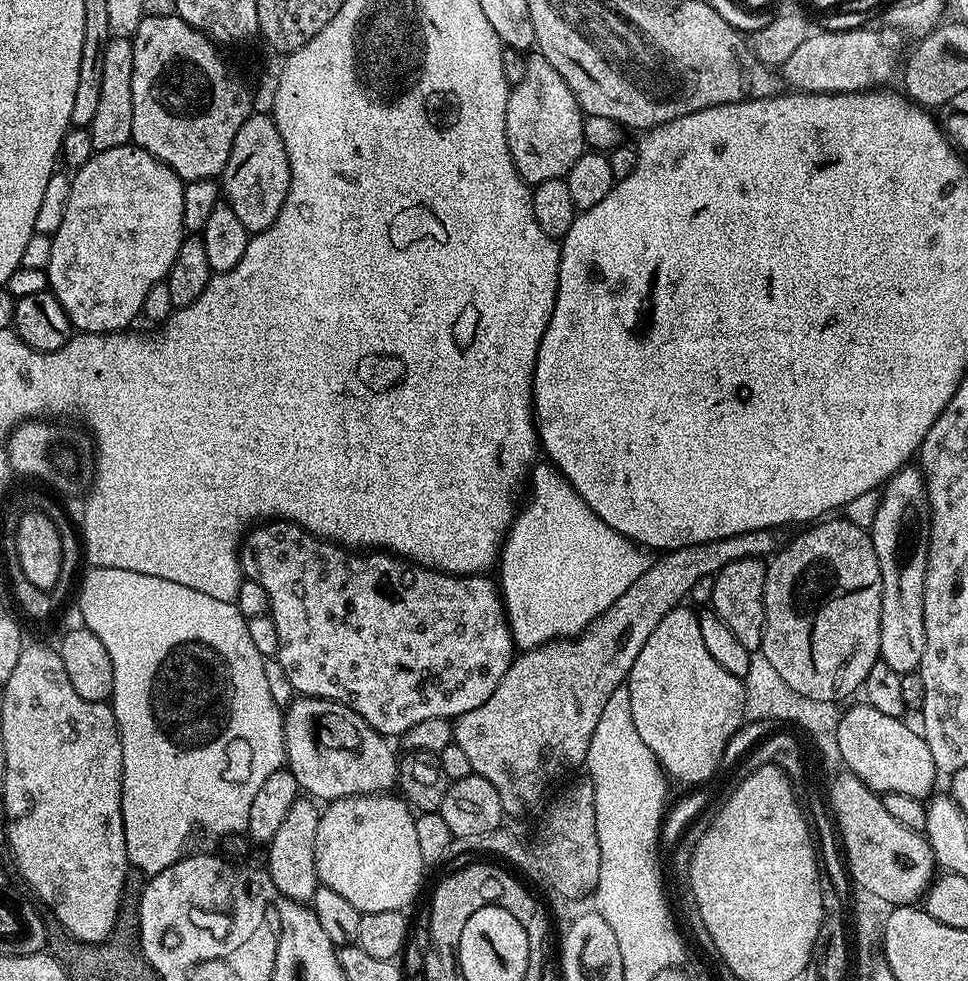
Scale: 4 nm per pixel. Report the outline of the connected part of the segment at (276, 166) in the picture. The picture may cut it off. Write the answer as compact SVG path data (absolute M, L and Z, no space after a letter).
M249 115L229 140L228 153L218 173L218 190L225 207L238 218L246 232L264 231L275 220L285 184L286 162L283 151L278 150L275 127L270 126L265 115Z

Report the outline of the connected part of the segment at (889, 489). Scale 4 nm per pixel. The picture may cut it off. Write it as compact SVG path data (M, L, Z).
M904 466L883 485L879 504L870 527L872 550L880 571L880 643L879 659L895 672L912 674L919 669L920 651L924 645L924 623L921 620L924 592L924 558L926 555L926 493L924 477L916 466Z

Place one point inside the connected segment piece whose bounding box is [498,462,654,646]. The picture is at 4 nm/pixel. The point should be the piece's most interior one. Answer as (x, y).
(576, 560)

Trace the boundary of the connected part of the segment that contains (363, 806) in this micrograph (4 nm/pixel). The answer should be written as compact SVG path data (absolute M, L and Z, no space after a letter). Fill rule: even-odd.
M373 794L347 796L325 803L323 808L310 840L315 879L341 896L357 913L403 909L404 891L414 865L409 805L392 794Z

